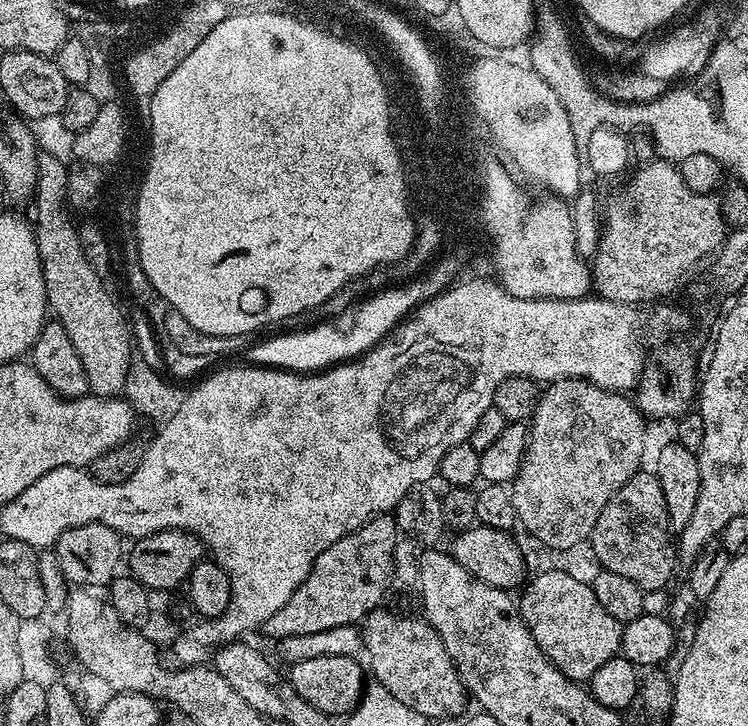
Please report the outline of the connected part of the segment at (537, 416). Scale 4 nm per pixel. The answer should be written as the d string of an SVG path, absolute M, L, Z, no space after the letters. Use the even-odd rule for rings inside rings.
M587 380L549 383L536 403L528 430L528 451L524 453L524 461L510 485L519 527L524 527L538 543L556 552L568 552L583 540L585 543L592 535L594 522L598 522L598 514L602 514L602 506L606 506L628 478L642 468L645 417L627 395L621 398L620 408L612 408L612 400L596 400L596 396L604 396L606 391L606 388L590 384ZM588 392L592 392L592 408L596 408L596 416L604 412L604 416L600 416L600 424L604 424L608 432L600 432L600 428L596 428L596 416L592 416L592 408L588 408ZM612 432L616 432L620 440L612 440ZM624 432L632 432L632 452L624 448L624 444L628 444L628 436L624 436Z

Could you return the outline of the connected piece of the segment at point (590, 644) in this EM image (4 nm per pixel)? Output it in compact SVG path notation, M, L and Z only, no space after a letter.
M540 572L532 584L530 580L523 585L520 594L520 613L534 642L566 678L591 681L602 662L610 662L610 658L618 655L622 625L598 602L598 594L594 594L587 579L579 580L568 572Z

